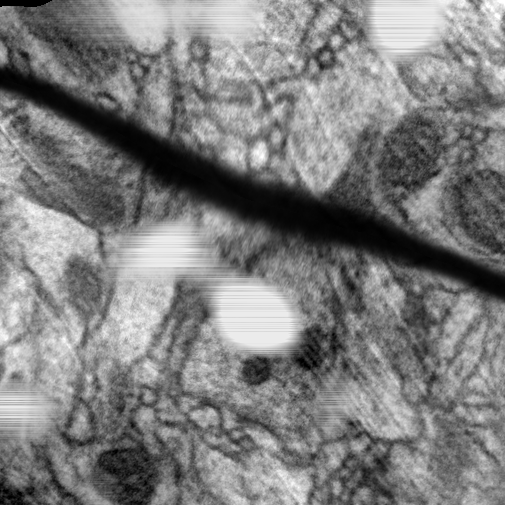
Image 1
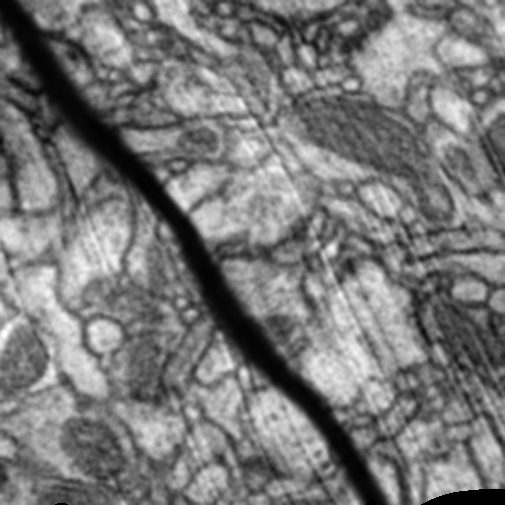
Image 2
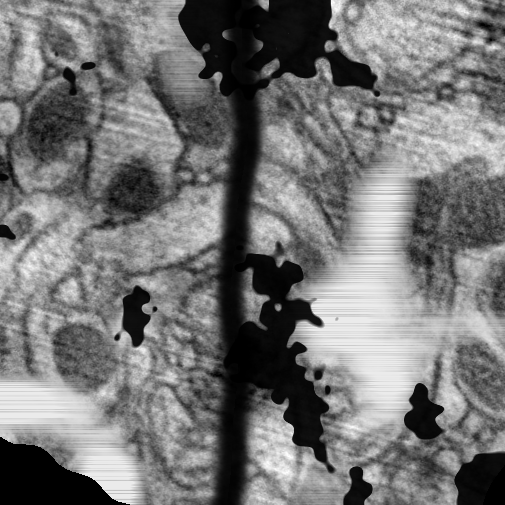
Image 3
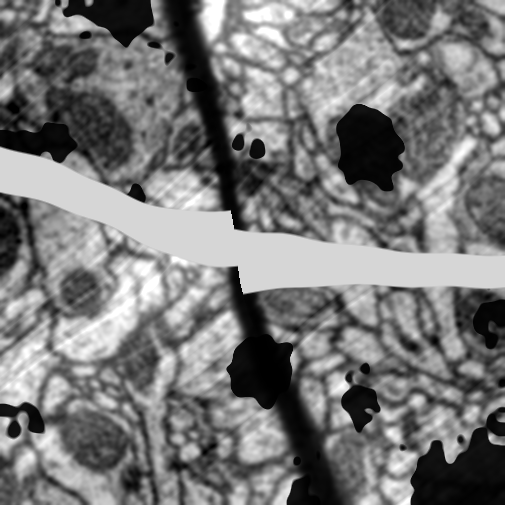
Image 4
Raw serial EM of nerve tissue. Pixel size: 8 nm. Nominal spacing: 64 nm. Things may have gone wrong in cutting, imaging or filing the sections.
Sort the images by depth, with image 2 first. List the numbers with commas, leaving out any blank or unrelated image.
2, 1, 3, 4

